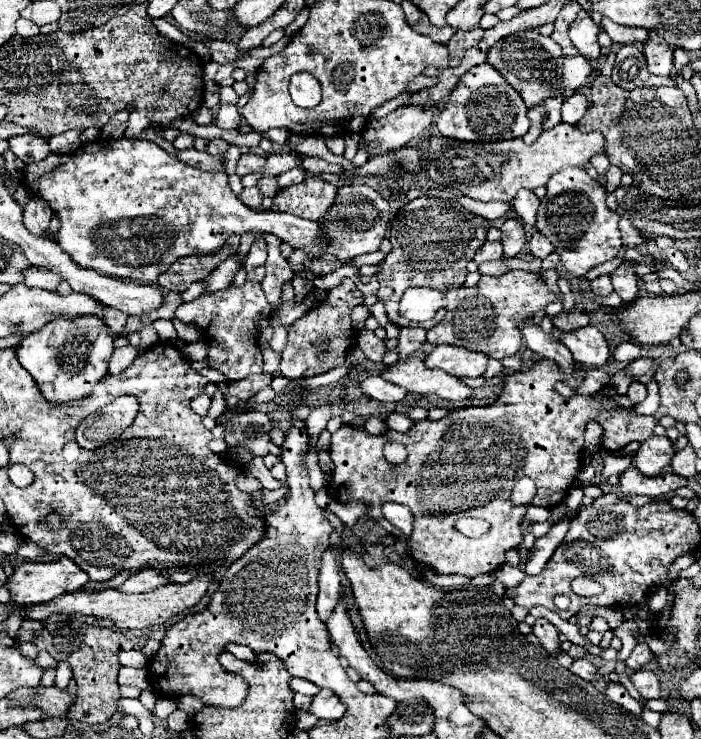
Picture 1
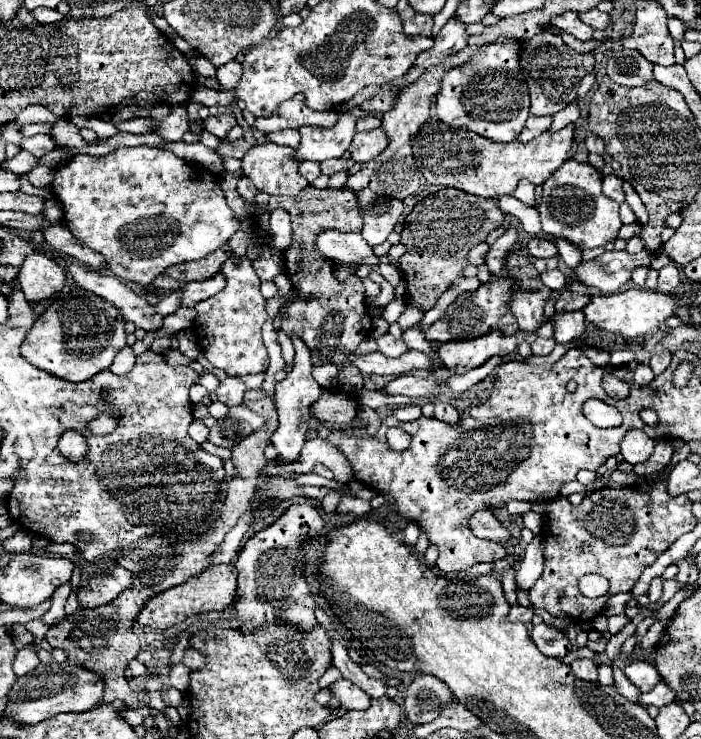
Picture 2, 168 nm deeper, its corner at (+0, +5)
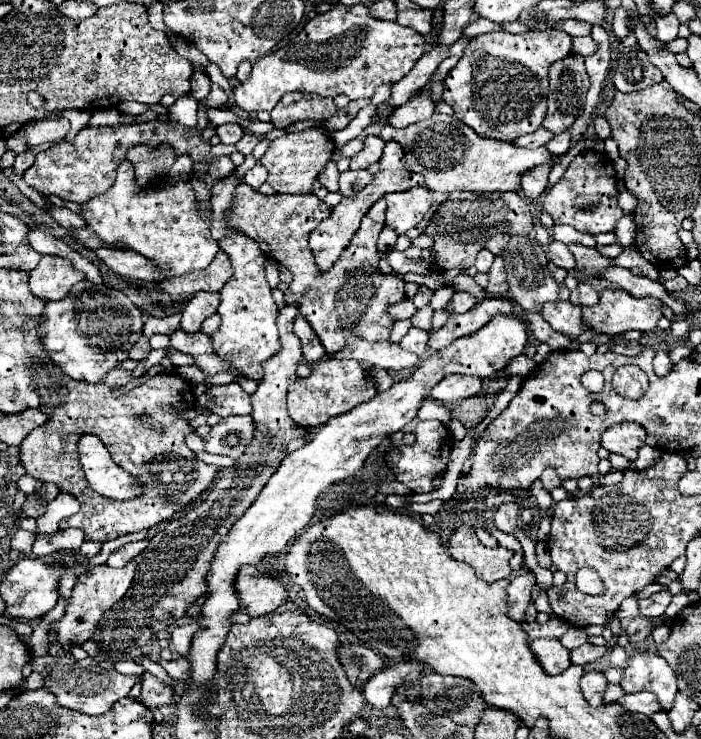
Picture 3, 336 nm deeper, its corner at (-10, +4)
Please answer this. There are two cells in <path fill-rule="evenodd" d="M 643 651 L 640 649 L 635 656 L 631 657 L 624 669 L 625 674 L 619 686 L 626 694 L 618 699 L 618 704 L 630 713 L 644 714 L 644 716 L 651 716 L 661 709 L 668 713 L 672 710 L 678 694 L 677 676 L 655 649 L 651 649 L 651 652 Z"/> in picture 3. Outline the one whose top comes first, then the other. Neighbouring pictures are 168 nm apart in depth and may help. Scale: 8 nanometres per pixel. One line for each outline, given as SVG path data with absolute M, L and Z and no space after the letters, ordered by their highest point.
M640 649L629 659L619 686L627 694L651 692L662 710L668 713L678 694L677 676L655 649L651 649L651 652L643 651Z
M647 691L626 693L618 699L618 704L630 713L644 714L644 716L651 716L651 714L662 709L656 700L656 696Z

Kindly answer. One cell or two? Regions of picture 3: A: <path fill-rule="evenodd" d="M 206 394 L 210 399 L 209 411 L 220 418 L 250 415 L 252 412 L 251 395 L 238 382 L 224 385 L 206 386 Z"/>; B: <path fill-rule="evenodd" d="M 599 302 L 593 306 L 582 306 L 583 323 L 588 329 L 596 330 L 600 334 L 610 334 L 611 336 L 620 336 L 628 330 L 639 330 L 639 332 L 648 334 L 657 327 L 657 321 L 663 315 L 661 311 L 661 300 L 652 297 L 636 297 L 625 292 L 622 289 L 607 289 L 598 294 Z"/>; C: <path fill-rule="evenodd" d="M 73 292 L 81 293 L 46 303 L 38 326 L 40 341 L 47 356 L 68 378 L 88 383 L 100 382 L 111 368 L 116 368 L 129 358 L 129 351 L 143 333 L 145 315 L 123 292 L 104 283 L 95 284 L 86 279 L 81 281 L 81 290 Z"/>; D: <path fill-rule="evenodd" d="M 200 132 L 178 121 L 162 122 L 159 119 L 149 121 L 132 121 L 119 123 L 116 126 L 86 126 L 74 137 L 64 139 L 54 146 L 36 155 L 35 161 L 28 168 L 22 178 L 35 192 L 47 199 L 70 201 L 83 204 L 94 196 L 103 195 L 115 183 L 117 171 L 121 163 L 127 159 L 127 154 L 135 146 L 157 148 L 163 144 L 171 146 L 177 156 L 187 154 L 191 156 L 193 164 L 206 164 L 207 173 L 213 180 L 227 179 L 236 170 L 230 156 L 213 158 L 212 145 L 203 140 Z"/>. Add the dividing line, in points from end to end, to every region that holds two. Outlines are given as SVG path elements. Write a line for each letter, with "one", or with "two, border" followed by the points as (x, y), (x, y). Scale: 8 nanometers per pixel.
A: one
B: one
C: one
D: one

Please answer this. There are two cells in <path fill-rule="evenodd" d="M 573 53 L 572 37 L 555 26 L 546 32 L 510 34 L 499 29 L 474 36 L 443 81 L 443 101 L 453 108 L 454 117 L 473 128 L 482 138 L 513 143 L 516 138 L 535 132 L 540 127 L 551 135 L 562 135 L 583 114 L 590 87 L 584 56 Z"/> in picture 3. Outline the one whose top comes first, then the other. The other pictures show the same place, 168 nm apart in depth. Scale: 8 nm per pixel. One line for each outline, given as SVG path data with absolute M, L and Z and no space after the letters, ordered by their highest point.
M555 26L550 27L546 32L510 34L499 29L474 36L463 49L459 62L448 71L443 81L445 91L443 101L453 108L454 117L473 128L477 135L513 143L516 138L542 127L548 111L550 69L554 63L558 63L558 60L564 61L573 53L572 37Z
M572 54L564 61L558 60L558 63L554 63L550 69L548 111L542 127L554 136L562 135L567 129L570 129L577 117L583 114L589 84L590 79L584 64L584 56Z

